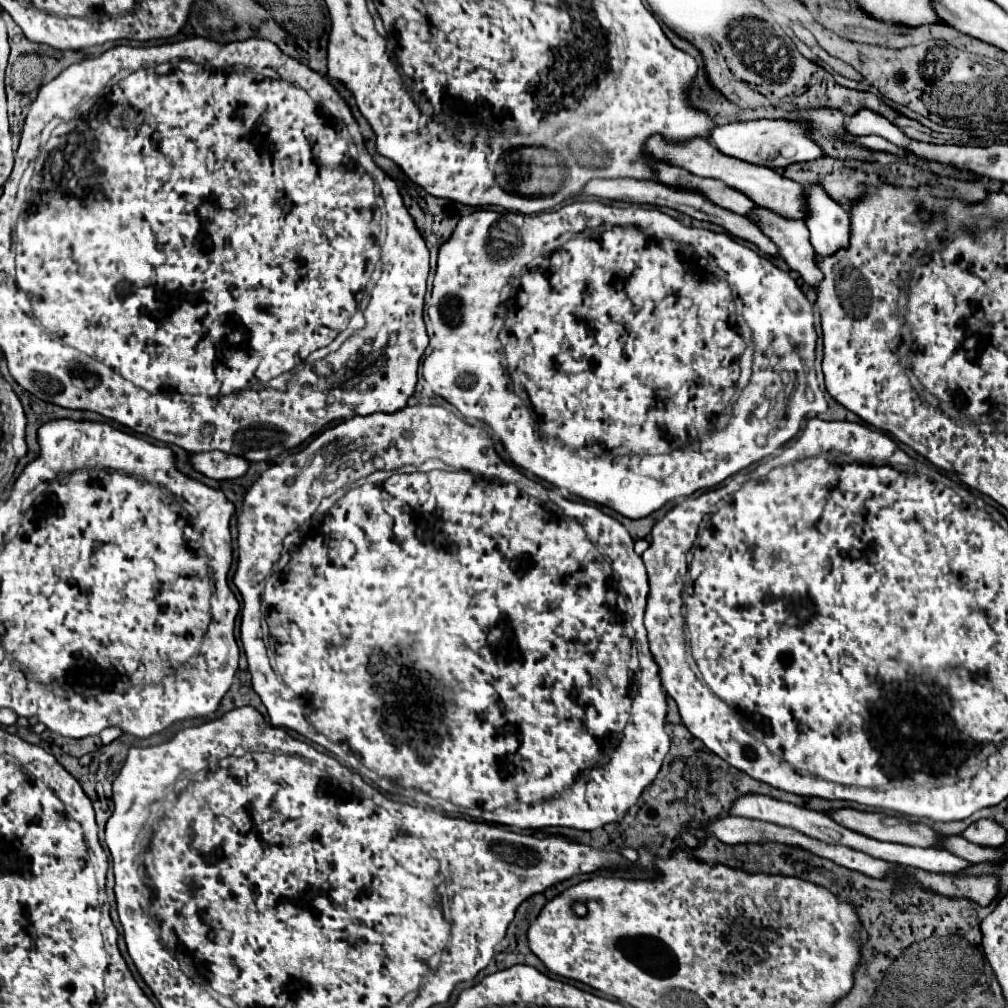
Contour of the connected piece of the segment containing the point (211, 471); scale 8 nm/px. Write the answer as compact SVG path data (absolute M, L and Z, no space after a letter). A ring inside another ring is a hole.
M221 451L191 455L193 467L211 479L237 479L247 473L249 463L239 455L227 455Z

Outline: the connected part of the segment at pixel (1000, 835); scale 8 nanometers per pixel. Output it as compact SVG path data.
M991 819L975 821L961 835L967 841L983 845L983 847L999 847L1007 839L1007 833L1003 829L999 829L999 825L995 825L995 821L991 821Z

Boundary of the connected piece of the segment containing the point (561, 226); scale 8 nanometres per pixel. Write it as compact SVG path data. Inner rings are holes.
M575 201L575 203L569 203L569 205L565 205L565 207L561 207L561 209L559 209L559 211L551 211L551 213L539 213L539 215L521 215L521 213L497 213L497 211L489 211L489 209L479 209L479 211L473 211L473 213L469 213L469 215L465 215L465 217L461 217L461 219L459 219L459 223L457 223L457 227L455 227L455 231L453 231L453 235L451 235L451 237L449 237L449 239L447 239L447 241L445 241L445 243L443 243L443 245L441 245L441 247L439 247L439 259L437 259L437 273L435 273L435 281L433 281L433 295L431 295L431 301L429 301L429 307L427 307L427 315L429 315L429 321L431 321L431 325L433 325L433 351L431 351L431 353L429 353L429 355L427 355L427 357L425 357L425 361L423 361L423 377L425 377L425 381L427 381L427 383L429 383L429 385L431 385L431 389L433 389L433 391L435 391L435 395L439 395L439 397L443 397L443 399L447 399L447 401L449 401L449 403L451 403L451 405L453 405L453 407L455 407L455 409L457 409L457 411L459 411L459 413L461 413L461 415L463 415L463 417L467 417L467 419L477 419L477 421L485 421L485 423L487 423L487 425L489 425L489 427L491 427L491 429L493 429L493 433L495 433L495 435L497 435L497 439L499 439L499 441L501 441L501 443L503 443L503 447L505 447L505 453L507 453L507 455L509 455L509 459L511 459L511 461L513 461L513 463L515 463L515 465L517 465L517 467L521 467L521 469L525 469L525 471L529 471L529 473L533 473L533 475L535 475L535 477L539 477L539 479L545 479L545 481L547 481L547 483L551 483L551 485L555 485L555 487L559 487L559 489L567 489L567 491L569 491L569 493L571 493L571 495L576 495L576 496L579 496L579 497L583 497L583 499L587 499L587 501L593 501L593 503L599 503L599 505L605 505L605 507L611 507L611 509L615 509L615 511L617 511L617 513L621 513L621 515L623 515L623 517L629 517L629 519L643 519L643 517L647 517L647 515L651 515L651 513L653 513L653 511L657 511L657 509L661 509L661 507L663 507L663 505L665 505L665 503L667 503L667 501L671 501L671 499L675 499L675 497L683 497L683 495L685 495L685 497L689 497L689 495L693 495L693 493L695 493L695 491L699 491L699 489L709 489L709 487L715 487L715 485L719 485L719 483L721 483L721 481L725 481L725 479L727 479L727 477L731 477L731 475L733 475L733 473L737 473L737 471L741 471L741 469L745 469L745 467L749 467L749 465L751 465L751 463L757 463L757 461L761 461L761 459L763 459L763 457L767 457L767 455L771 455L771 453L775 453L775 451L777 451L777 449L779 449L779 447L781 447L781 445L783 445L783 443L787 443L787 441L789 441L789 439L793 439L793 437L795 437L795 435L797 435L797 433L799 433L799 429L801 429L801 423L803 423L803 419L805 419L805 417L807 417L807 415L815 415L815 413L821 413L821 411L825 411L825 409L827 409L827 401L825 401L825 393L826 393L826 391L825 391L825 387L820 387L820 386L819 386L819 385L817 385L817 381L815 381L815 369L813 369L813 359L815 359L815 341L817 341L817 333L815 333L815 329L813 329L813 313L811 313L811 303L809 303L809 301L807 301L807 297L805 297L805 295L803 295L803 291L801 291L801 289L799 289L799 287L797 287L797 283L795 283L795 281L793 281L793 279L791 279L791 277L789 277L789 273L787 273L787 271L781 271L781 269L779 269L779 267L775 267L775 265L773 265L773 263L771 263L771 261L769 261L769 259L767 259L767 257L763 257L763 255L761 255L761 253L757 253L757 251L753 251L753 249L751 249L751 247L747 247L747 245L741 245L741 243L737 243L737 241L735 241L735 239L733 239L733 237L729 237L729 235L727 235L727 233L715 233L715 231L707 231L707 229L693 229L693 227L685 227L685 225L681 225L681 223L679 223L679 221L677 221L677 219L673 219L673 217L669 217L669 215L667 215L667 213L663 213L663 211L659 211L659 209L645 209L645 207L641 207L641 205L629 205L629 207L613 207L613 205L605 205L605 203L599 203L599 201ZM567 231L569 231L569 233L571 233L571 235L569 235L569 237L567 237L567 239L565 239L565 241L561 241L561 239L559 239L559 237L561 237L561 235L563 235L563 233L567 233ZM583 287L595 287L595 289L593 289L593 291L597 291L597 293L591 293L591 295L585 295L585 289L583 289ZM735 295L739 295L739 297L741 297L741 301L743 301L743 305L745 305L745 309L743 309L743 317L745 317L745 321L747 321L747 323L749 323L749 326L748 326L748 325L747 325L747 324L746 324L746 322L745 322L745 321L744 321L744 320L742 320L742 315L741 315L741 314L740 314L740 317L739 317L739 315L738 315L738 319L737 319L737 315L736 315L736 311L735 311L735 312L734 312L734 313L733 313L733 314L732 314L732 316L731 316L731 303L733 303L733 299L735 299ZM771 357L777 357L777 359L779 359L779 361L777 361L777 365L773 365L773 367L771 367L771 365L769 365L769 359L771 359ZM783 375L789 375L789 381L785 381L785 379L783 379ZM777 395L779 395L779 397L783 397L783 403L779 403L779 405L783 405L783 409L781 409L781 407L779 407L779 409L769 409L769 413L767 413L767 417L763 417L763 419L757 419L757 417L755 417L755 411L757 411L757 407L759 407L759 405L761 405L761 403L765 403L765 401L775 401L775 399L777 399Z

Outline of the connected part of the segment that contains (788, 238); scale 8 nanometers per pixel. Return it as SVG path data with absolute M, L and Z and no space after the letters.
M755 205L749 211L749 221L753 221L761 233L765 233L777 245L779 255L805 279L805 283L811 287L819 283L821 271L813 261L815 251L809 243L809 229L801 219L787 219L767 207Z

